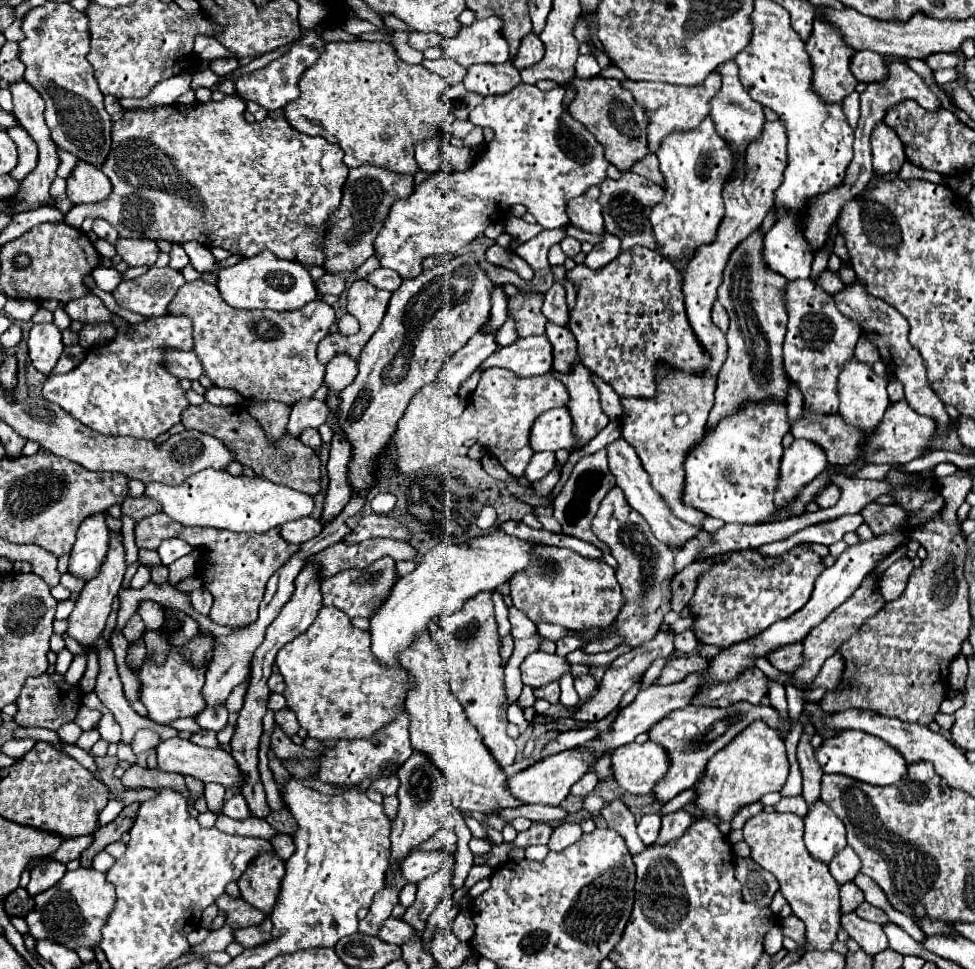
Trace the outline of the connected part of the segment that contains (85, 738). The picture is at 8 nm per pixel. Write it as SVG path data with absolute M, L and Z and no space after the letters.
M91 729L90 731L83 731L80 738L76 742L76 745L85 751L91 750L92 746L96 741L100 739L98 730Z

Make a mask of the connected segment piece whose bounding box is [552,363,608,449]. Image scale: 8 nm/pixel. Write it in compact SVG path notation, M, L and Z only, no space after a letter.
M576 363L568 375L562 375L558 371L552 371L552 375L558 377L570 393L566 407L574 417L574 437L578 437L580 449L590 439L594 439L602 427L608 425L608 417L600 409L600 397L596 385L592 383L592 373L584 365Z

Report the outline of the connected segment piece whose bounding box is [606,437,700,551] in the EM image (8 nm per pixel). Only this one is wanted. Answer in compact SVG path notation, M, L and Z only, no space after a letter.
M620 437L618 441L614 441L614 443L610 443L606 449L608 449L610 471L612 471L612 475L616 477L616 485L624 491L624 497L626 497L626 501L630 503L630 507L636 509L636 511L646 519L646 523L650 525L650 531L654 533L654 537L656 537L660 543L664 543L668 549L676 551L676 549L682 549L686 541L694 539L694 537L700 533L700 527L694 527L694 525L684 523L682 519L674 517L674 513L670 511L670 507L662 501L660 493L658 493L656 489L652 489L650 477L648 477L648 473L644 471L644 467L640 465L636 451L634 451L622 437Z

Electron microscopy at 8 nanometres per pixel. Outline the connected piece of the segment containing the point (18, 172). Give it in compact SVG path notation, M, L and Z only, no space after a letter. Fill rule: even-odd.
M20 127L8 129L8 135L16 143L16 147L18 147L18 165L12 169L10 177L16 179L16 181L22 181L36 167L38 149L36 149L34 139Z

